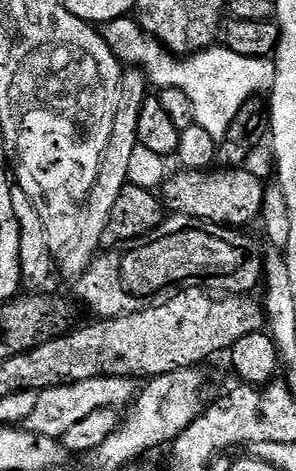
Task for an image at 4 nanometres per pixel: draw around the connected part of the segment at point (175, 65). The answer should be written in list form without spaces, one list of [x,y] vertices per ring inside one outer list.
[[[136,18],[112,19],[100,24],[99,30],[107,47],[111,49],[118,60],[127,67],[139,68],[146,75],[150,84],[156,90],[178,89],[187,95],[192,104],[194,124],[201,126],[213,138],[223,138],[229,125],[229,121],[235,119],[242,105],[255,96],[268,94],[272,90],[275,81],[275,67],[270,58],[249,58],[239,55],[225,46],[212,47],[205,51],[199,51],[194,55],[178,57],[169,51],[157,39],[146,35],[138,26]]]

